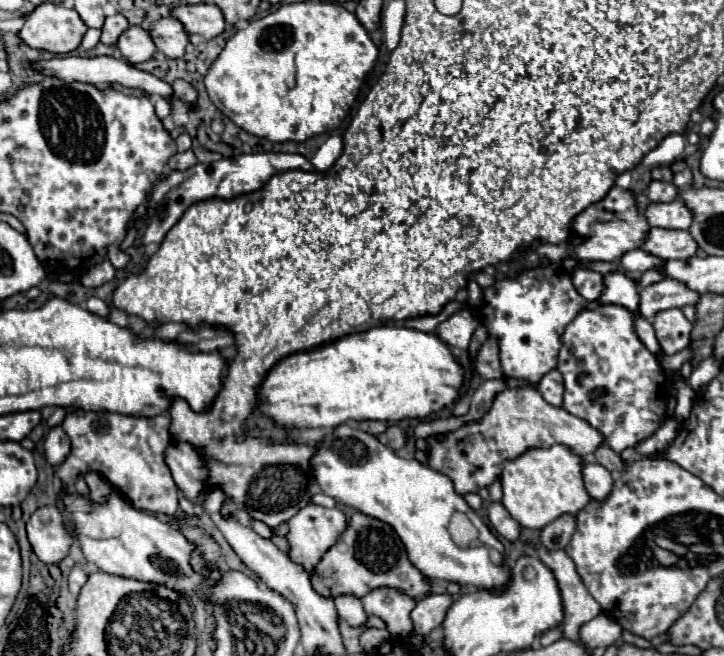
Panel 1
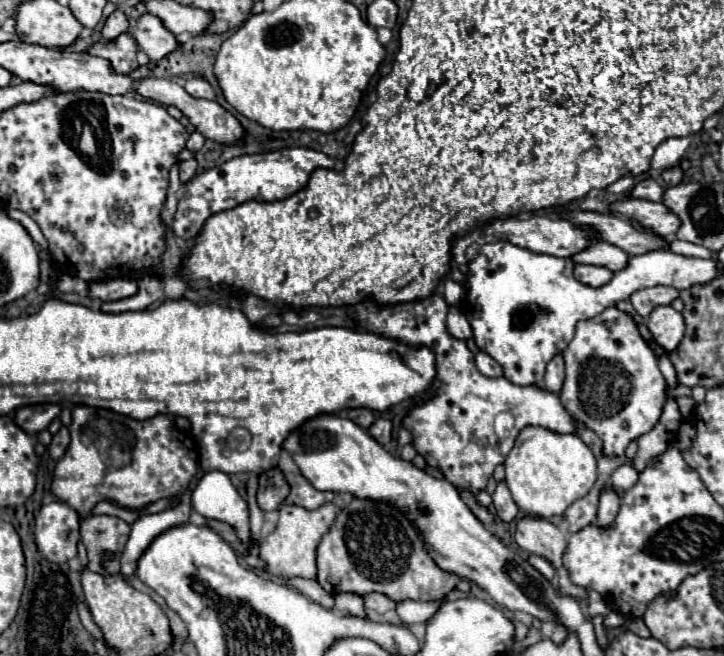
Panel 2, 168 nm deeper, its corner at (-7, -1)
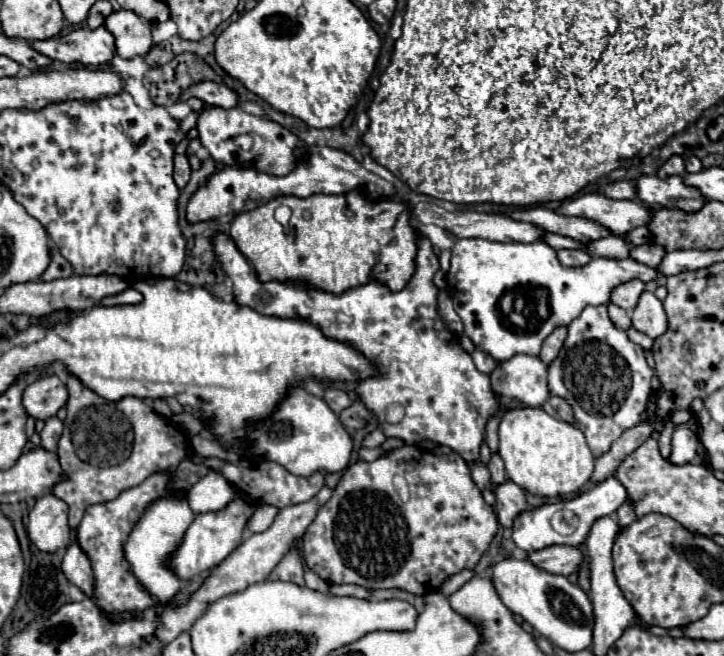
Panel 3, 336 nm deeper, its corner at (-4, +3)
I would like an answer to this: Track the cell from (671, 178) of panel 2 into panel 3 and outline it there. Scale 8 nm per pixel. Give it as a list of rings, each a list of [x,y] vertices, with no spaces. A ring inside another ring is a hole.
[[[673,155],[669,157],[657,171],[659,177],[669,177],[669,175],[683,175],[685,173],[685,163],[679,155]]]

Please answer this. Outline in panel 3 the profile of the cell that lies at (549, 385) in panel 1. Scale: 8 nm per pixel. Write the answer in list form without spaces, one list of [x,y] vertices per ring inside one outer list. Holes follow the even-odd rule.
[[[557,327],[553,329],[553,333],[543,341],[543,349],[539,353],[539,357],[543,357],[543,361],[549,365],[555,359],[555,353],[559,353],[563,341],[567,337],[567,327]]]

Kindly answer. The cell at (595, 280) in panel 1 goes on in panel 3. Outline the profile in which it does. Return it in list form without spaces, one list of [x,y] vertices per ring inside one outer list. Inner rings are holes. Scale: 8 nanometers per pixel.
[[[561,249],[561,251],[557,251],[557,257],[567,267],[587,265],[587,261],[591,261],[591,257],[587,257],[587,253],[583,253],[581,249]]]

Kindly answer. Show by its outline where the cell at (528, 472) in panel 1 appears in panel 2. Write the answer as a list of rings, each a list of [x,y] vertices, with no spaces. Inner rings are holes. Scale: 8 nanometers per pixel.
[[[526,427],[516,437],[506,463],[506,485],[518,509],[528,517],[562,515],[574,501],[586,497],[598,481],[598,465],[590,447],[576,435],[560,435],[542,427]]]

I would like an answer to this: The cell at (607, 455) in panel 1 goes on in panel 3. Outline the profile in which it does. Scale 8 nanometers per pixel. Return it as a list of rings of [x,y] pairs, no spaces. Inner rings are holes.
[[[549,395],[549,399],[541,405],[551,417],[559,419],[559,421],[567,421],[573,423],[573,413],[571,413],[571,405],[567,405],[565,399],[557,397],[557,395]]]

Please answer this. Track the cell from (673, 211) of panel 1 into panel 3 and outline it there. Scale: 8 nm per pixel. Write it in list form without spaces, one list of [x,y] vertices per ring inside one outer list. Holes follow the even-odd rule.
[[[587,193],[575,199],[563,201],[555,209],[555,213],[589,219],[609,229],[611,235],[615,237],[621,237],[627,231],[639,225],[647,225],[647,221],[651,221],[651,209],[647,207],[647,203],[617,201],[617,199],[609,199],[605,195],[595,195],[595,193]]]

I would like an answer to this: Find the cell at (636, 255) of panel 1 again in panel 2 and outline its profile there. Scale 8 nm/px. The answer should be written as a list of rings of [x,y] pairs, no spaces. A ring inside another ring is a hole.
[[[604,241],[590,245],[586,253],[578,253],[572,257],[574,263],[590,263],[590,265],[602,265],[610,271],[620,271],[628,265],[630,255],[624,249],[618,249],[616,245],[606,245]]]

